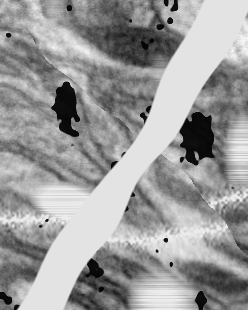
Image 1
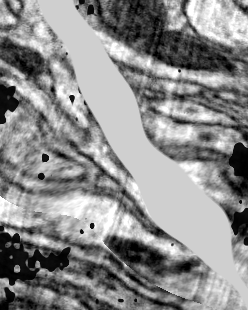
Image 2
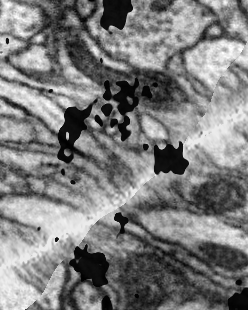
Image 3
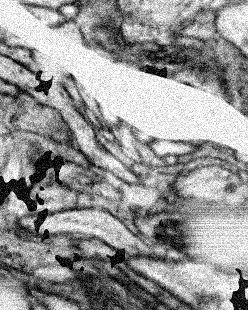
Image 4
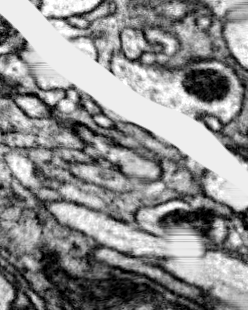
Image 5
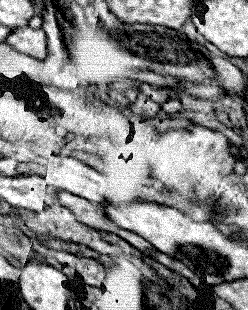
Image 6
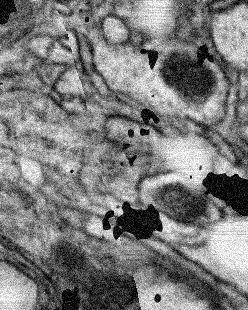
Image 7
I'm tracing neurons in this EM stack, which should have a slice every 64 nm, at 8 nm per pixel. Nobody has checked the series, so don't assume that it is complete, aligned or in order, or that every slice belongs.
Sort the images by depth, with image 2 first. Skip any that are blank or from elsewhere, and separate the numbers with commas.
2, 1, 6, 3, 4, 5, 7

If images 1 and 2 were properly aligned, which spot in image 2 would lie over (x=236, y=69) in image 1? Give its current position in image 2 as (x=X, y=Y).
(x=233, y=52)

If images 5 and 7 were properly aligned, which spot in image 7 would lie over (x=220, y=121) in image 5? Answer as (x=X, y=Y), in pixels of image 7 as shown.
(x=203, y=117)

